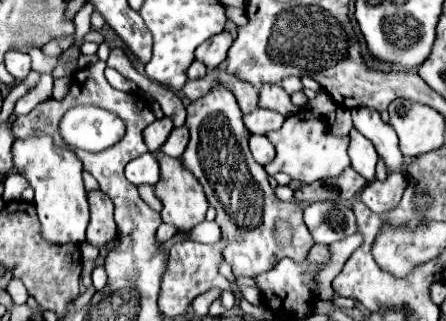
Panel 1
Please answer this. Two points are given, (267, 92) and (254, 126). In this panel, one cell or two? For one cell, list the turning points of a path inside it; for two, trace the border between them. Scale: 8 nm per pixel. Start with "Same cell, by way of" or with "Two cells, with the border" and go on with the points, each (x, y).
Two cells, with the border (259, 106), (263, 107), (264, 109), (271, 109), (272, 111), (277, 111), (278, 113), (284, 115), (285, 118)

